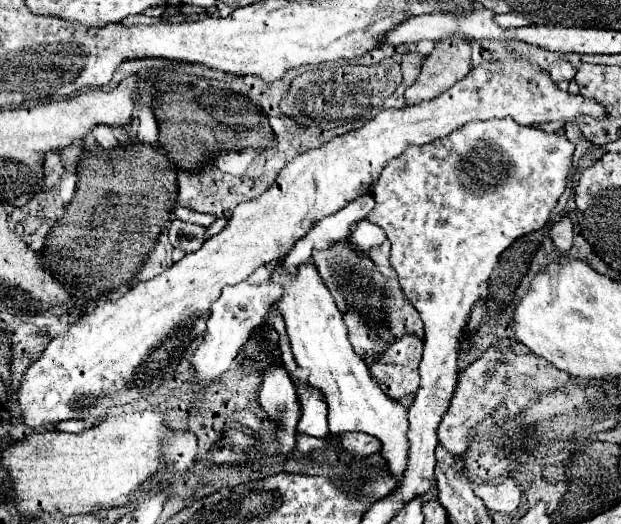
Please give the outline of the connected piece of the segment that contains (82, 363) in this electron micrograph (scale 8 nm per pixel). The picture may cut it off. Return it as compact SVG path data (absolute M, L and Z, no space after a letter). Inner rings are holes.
M506 59L474 67L464 79L460 79L446 93L428 103L402 109L384 109L364 127L338 135L328 143L322 143L320 147L298 155L278 173L272 187L268 187L258 199L240 203L228 219L228 225L218 235L206 239L206 243L196 253L184 255L180 261L176 261L154 279L130 287L126 295L100 301L92 311L82 315L66 335L54 337L44 349L42 357L24 371L24 377L20 381L16 399L24 425L36 429L42 425L50 427L66 419L96 419L116 403L132 403L136 401L136 397L152 395L164 381L164 375L174 373L180 357L184 355L184 349L204 333L206 319L210 315L210 303L220 297L226 283L236 285L252 275L254 269L288 255L294 243L302 239L308 229L314 227L314 223L336 213L352 199L372 193L372 187L380 177L384 165L392 157L400 155L406 145L432 143L434 139L444 137L470 121L512 117L520 125L538 125L546 121L574 123L580 115L604 117L604 109L596 101L584 99L580 95L572 97L568 91L560 91L548 73L540 71L538 67L528 67L524 59Z

